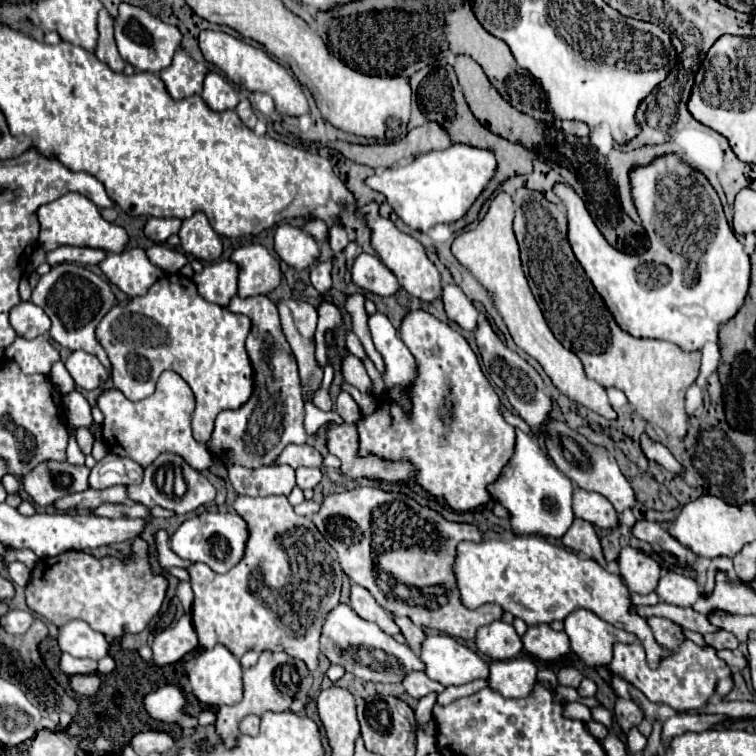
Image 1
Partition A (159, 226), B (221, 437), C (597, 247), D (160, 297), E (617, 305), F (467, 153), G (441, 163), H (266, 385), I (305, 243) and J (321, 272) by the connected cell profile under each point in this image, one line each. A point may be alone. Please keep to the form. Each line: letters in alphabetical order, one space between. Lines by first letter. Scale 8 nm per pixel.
A
B H
C E
D
F G
I
J

